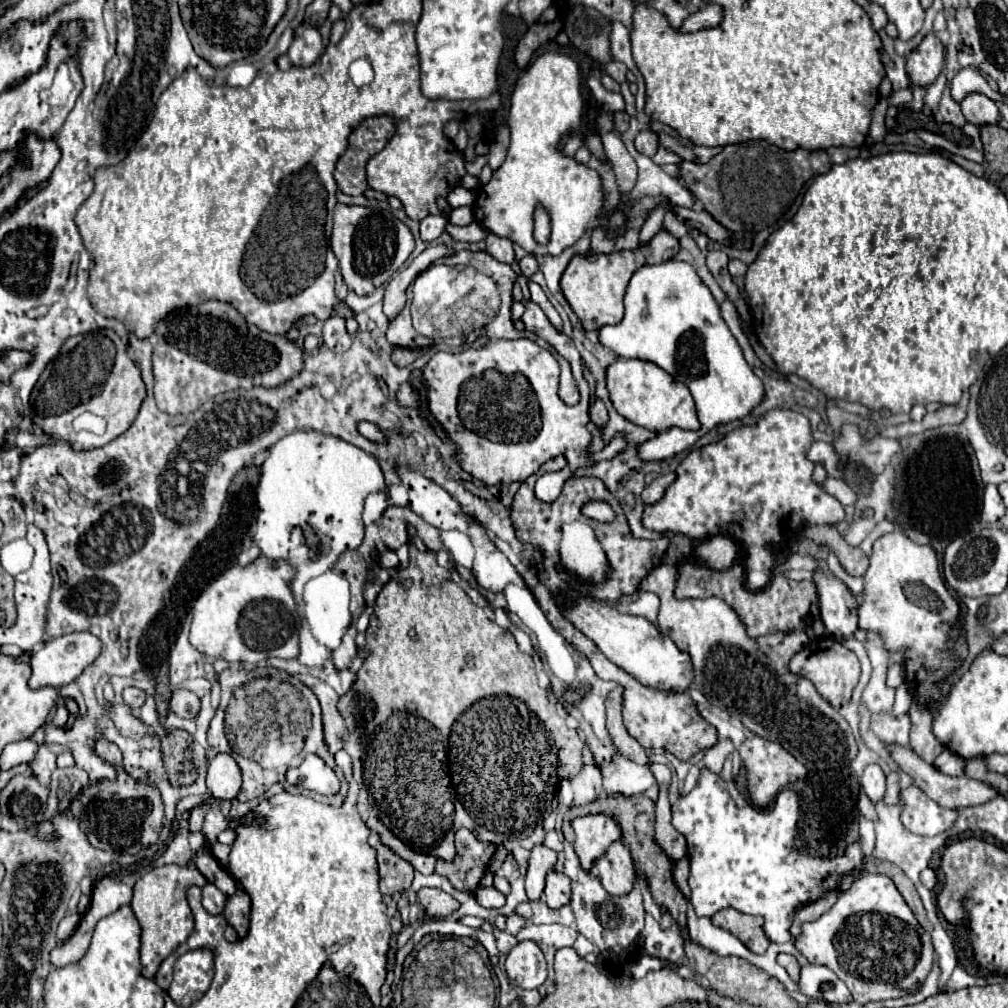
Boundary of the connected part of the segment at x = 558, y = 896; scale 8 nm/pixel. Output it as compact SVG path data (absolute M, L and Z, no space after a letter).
M550 871L546 875L544 899L546 899L548 907L552 907L552 909L564 907L570 901L570 879L564 873Z

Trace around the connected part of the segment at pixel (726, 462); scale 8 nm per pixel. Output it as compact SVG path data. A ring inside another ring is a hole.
M768 411L768 413L760 415L754 425L740 425L738 429L730 431L728 435L724 435L718 443L708 443L708 445L700 447L700 449L690 451L690 453L680 461L680 465L676 467L676 481L666 489L664 497L662 497L658 503L654 503L654 505L646 505L646 509L644 509L644 513L642 513L642 525L644 525L646 529L656 531L656 533L670 531L670 533L686 535L686 537L690 537L694 543L702 543L702 541L706 541L706 539L710 539L710 537L716 537L716 535L730 535L730 537L738 543L738 547L746 553L746 557L744 557L746 585L748 585L748 589L758 591L758 589L766 587L768 581L772 579L772 571L774 571L774 565L776 565L776 553L774 553L776 547L780 547L786 539L794 537L794 535L800 531L800 527L804 527L804 523L812 523L812 525L838 525L838 523L842 523L844 517L846 517L844 505L842 505L836 497L832 497L832 495L824 489L824 485L820 485L820 483L816 483L816 481L812 479L812 471L814 471L814 467L816 467L816 465L808 459L808 449L810 449L812 443L814 443L812 427L810 427L810 421L808 421L804 415L800 415L800 413L796 413L796 411Z

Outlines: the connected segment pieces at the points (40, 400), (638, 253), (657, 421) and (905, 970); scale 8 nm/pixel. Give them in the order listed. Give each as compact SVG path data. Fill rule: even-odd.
M100 329L74 335L62 345L60 355L54 359L52 373L34 401L32 419L40 429L60 441L70 443L74 449L102 447L132 425L144 395L146 387L140 375L140 365L128 355L126 343L112 329ZM84 411L102 415L108 421L104 435L76 433L72 429L72 421Z
M660 231L652 237L652 241L646 247L638 247L634 251L574 257L570 261L570 265L566 267L562 281L560 281L562 293L564 293L566 301L570 303L570 307L574 309L574 313L578 315L578 319L582 321L582 327L586 331L594 331L604 325L620 323L624 317L624 305L622 305L624 291L626 291L626 285L628 285L630 277L634 275L634 271L638 271L644 263L646 265L664 263L664 261L672 259L678 253L678 249L680 249L678 239L666 231Z
M616 359L606 369L606 389L614 409L628 421L650 431L666 431L670 427L698 429L692 395L684 383L676 383L666 371L642 359Z
M864 875L852 883L852 887L838 897L836 905L828 913L824 913L818 921L804 923L802 935L796 939L796 947L810 963L830 967L848 985L854 1001L860 1005L868 1001L900 997L918 989L934 963L930 933L918 925L896 885L886 875Z

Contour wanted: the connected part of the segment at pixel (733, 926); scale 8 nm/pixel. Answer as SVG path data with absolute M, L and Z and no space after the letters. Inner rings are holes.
M722 909L718 913L718 927L736 935L755 954L763 954L770 945L762 931L762 919L744 915L736 909Z

